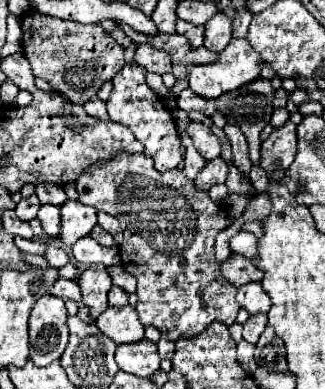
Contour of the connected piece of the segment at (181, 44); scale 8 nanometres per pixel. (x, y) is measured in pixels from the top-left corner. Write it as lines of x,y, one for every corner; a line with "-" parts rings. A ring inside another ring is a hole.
119,23
124,33
133,39
135,43
149,43
157,49
165,49
171,55
173,61
173,75
177,79
177,83
169,89
169,93
173,97
177,97
185,87
187,87
187,73
191,71
193,65
211,64
219,59
217,51
209,51
207,47
191,47
191,43
187,41
187,37
179,35
179,33
155,33
155,35
145,35
145,33
137,33
130,26

